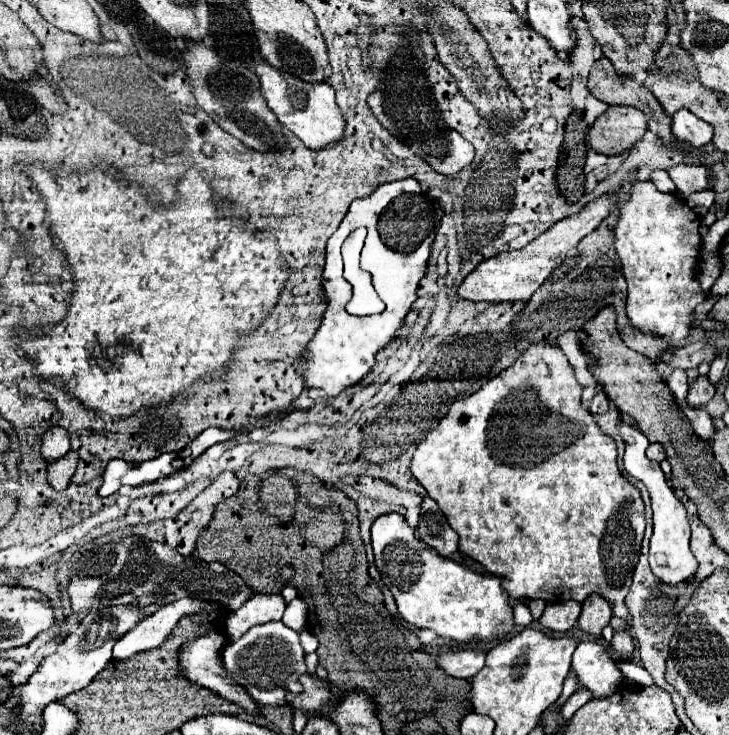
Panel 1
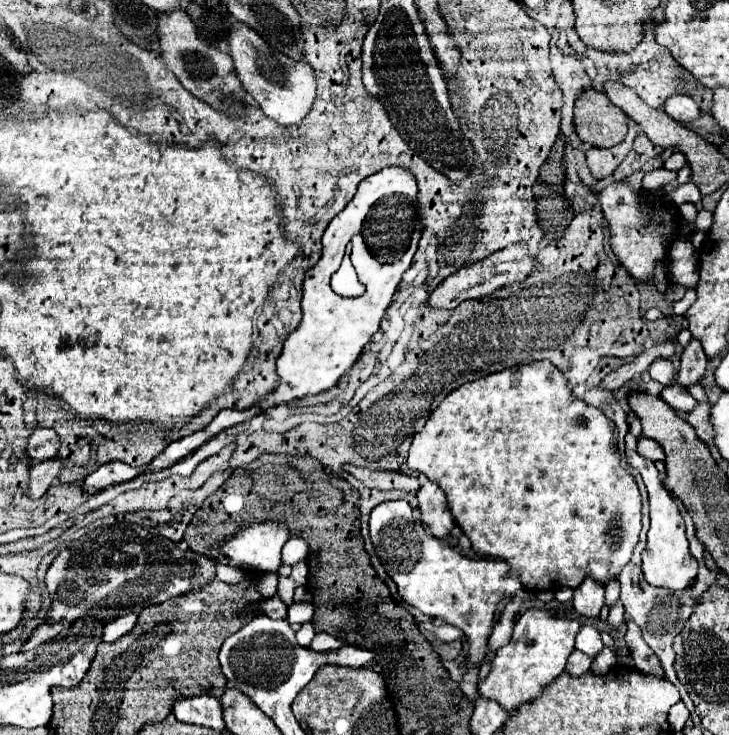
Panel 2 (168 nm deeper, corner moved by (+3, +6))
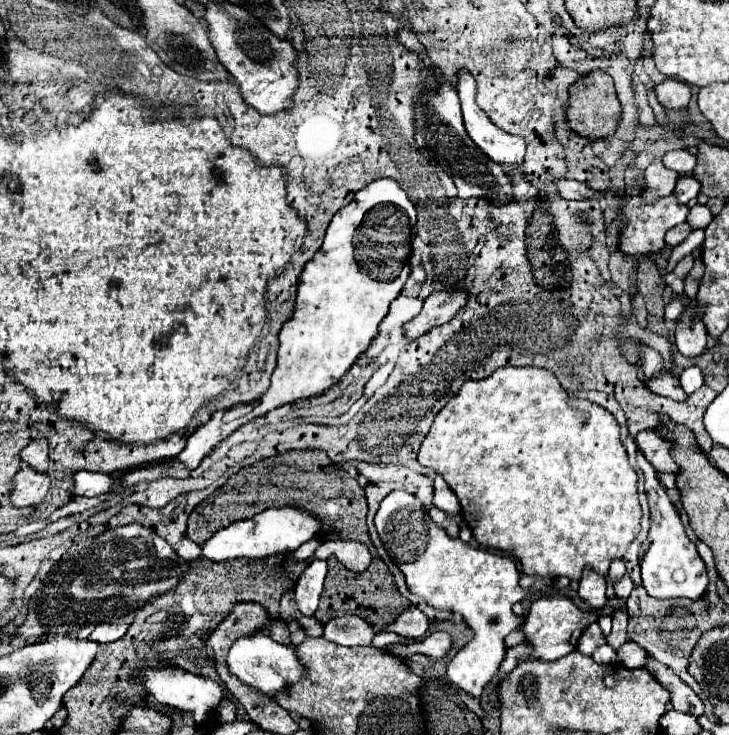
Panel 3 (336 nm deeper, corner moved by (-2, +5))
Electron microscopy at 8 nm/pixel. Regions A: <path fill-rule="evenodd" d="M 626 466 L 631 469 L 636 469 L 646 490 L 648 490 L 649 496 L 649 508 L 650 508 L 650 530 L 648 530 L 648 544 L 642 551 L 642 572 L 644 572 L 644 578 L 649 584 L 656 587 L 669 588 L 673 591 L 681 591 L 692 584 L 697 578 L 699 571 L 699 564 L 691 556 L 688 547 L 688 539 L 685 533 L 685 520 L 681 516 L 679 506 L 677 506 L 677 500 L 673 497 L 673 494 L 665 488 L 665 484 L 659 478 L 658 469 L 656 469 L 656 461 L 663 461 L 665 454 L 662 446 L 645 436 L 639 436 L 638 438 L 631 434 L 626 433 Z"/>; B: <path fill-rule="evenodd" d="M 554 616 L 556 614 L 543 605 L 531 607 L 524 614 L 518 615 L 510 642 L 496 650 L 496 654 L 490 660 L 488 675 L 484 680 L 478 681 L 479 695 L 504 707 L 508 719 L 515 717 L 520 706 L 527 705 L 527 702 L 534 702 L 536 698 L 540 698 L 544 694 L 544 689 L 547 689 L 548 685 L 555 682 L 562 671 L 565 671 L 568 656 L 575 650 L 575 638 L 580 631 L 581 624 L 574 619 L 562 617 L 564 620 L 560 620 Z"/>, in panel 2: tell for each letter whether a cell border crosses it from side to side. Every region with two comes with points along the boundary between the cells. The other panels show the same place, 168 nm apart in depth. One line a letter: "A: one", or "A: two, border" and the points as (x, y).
A: two, border (638, 438), (635, 449), (643, 457), (647, 457), (654, 463)
B: one

